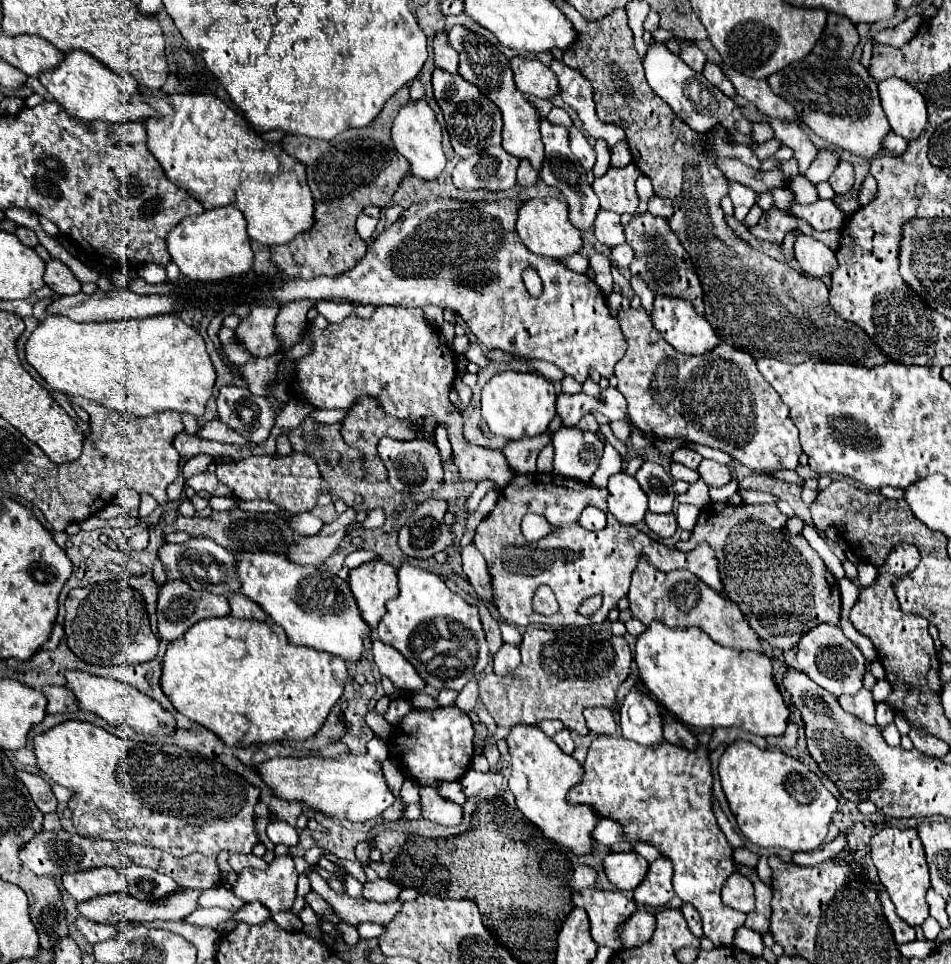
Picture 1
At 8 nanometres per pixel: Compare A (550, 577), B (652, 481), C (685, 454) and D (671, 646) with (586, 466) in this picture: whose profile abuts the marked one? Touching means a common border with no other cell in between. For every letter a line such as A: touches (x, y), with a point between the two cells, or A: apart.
A: touches (571, 478)
B: apart
C: apart
D: apart

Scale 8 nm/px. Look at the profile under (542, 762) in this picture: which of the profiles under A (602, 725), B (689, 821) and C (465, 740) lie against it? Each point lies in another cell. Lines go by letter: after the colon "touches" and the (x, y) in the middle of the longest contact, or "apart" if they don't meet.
A: apart
B: touches (582, 803)
C: apart

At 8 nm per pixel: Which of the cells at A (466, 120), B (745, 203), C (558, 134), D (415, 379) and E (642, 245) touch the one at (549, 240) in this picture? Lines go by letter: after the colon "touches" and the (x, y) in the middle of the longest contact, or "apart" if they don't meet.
A: apart
B: apart
C: touches (568, 216)
D: apart
E: apart

